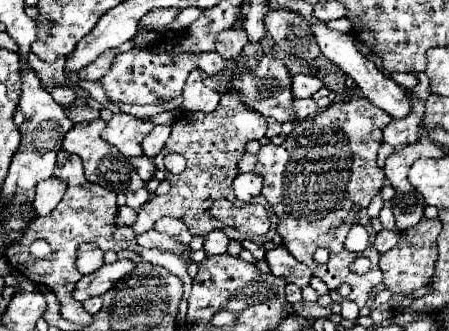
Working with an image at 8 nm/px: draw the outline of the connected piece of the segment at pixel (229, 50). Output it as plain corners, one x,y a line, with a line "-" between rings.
228,29
218,35
216,53
220,53
220,57
224,59
236,59
242,55
244,45
246,45
244,29

